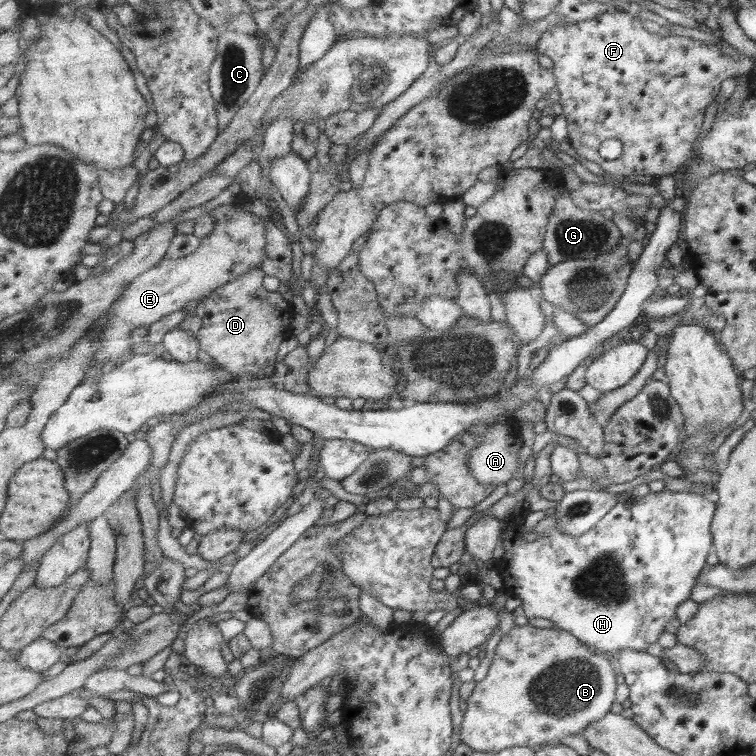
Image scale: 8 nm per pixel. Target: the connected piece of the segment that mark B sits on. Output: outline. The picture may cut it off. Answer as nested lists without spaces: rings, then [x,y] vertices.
[[[531,624],[524,626],[514,626],[508,634],[502,636],[499,644],[496,647],[494,660],[488,670],[488,675],[479,683],[476,684],[471,696],[467,699],[467,710],[464,712],[464,718],[461,723],[462,728],[462,743],[467,744],[473,750],[478,752],[498,753],[505,748],[512,748],[513,746],[545,746],[546,744],[557,743],[561,738],[566,736],[580,735],[585,728],[589,727],[591,722],[602,719],[607,715],[613,700],[615,700],[615,672],[611,670],[609,662],[603,656],[591,654],[578,638],[573,638],[571,632],[562,630],[555,630],[555,628],[535,628]]]

